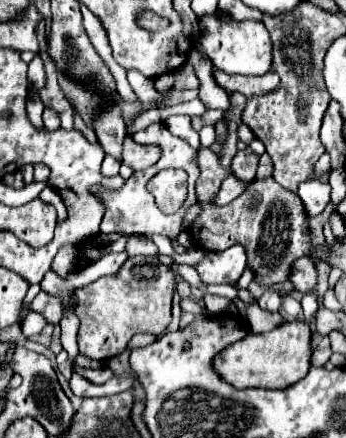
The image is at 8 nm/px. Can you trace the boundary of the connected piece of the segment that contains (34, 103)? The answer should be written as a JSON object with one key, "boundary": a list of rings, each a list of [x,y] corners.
{"boundary":[[[31,92],[27,103],[28,118],[35,127],[43,129],[42,113],[45,105],[41,103],[40,97],[35,92]]]}

